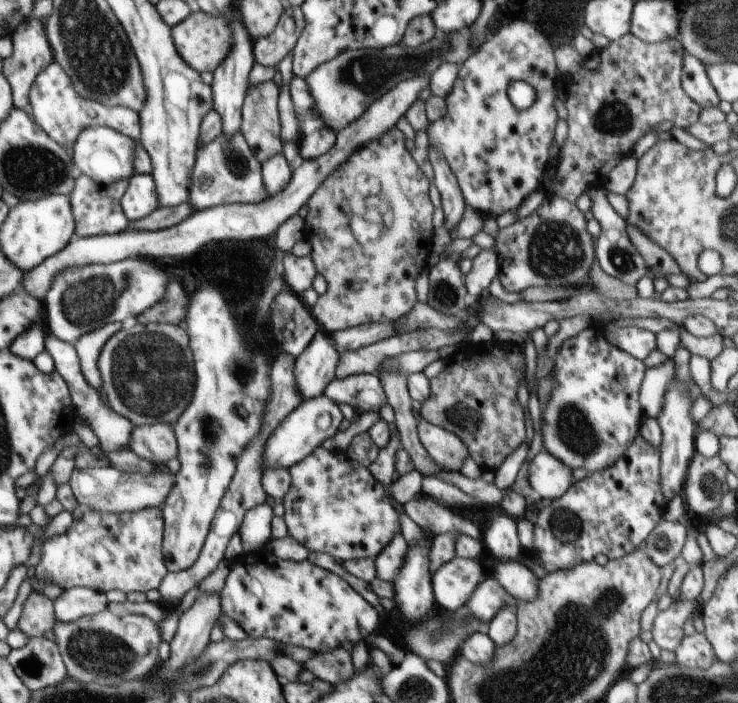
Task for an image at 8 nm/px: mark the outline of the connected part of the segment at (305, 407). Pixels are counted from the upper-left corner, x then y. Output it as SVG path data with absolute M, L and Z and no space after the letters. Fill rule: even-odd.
M320 395L311 399L304 399L288 415L267 441L263 455L263 470L272 467L290 468L293 464L304 460L309 454L321 446L327 438L332 438L338 432L338 426L342 424L344 417L337 403L326 395ZM326 414L330 418L330 424L326 430L318 426L318 418Z

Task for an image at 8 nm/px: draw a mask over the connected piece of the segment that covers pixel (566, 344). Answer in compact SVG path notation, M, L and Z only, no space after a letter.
M592 325L587 329L582 330L576 336L566 339L557 350L556 357L556 364L554 366L557 378L556 388L554 388L554 392L552 392L552 398L550 398L546 411L542 414L542 418L545 420L545 423L541 428L544 450L548 451L553 457L559 458L565 465L568 465L572 469L584 467L588 472L595 473L596 471L612 467L613 464L623 456L626 449L630 444L632 444L632 441L639 434L641 420L644 416L639 401L639 394L641 382L643 381L645 372L647 371L643 361L634 358L631 354L628 354L617 346L610 344L603 333L602 327Z

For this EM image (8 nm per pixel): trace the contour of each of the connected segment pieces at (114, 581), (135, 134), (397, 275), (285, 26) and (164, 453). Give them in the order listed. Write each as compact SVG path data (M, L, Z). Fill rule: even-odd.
M148 507L136 512L105 513L104 511L84 511L81 520L74 520L70 530L64 535L53 537L48 541L39 541L41 549L40 562L31 574L40 582L58 584L64 589L88 587L92 590L107 593L108 590L118 589L122 592L145 592L156 590L170 572L162 551L166 521L159 507Z
M54 60L35 78L29 94L29 103L35 122L62 146L74 145L84 129L95 126L112 127L138 142L142 137L142 120L138 112L123 106L107 107L92 99L85 99L76 90L67 71Z
M395 127L389 130L378 141L368 143L351 155L348 161L325 179L307 202L308 212L303 217L308 234L304 232L304 238L310 240L312 236L313 251L310 257L315 262L317 272L327 280L326 292L319 295L310 311L326 334L368 323L396 322L418 302L415 284L420 273L426 270L426 262L432 251L433 214L436 208L429 197L432 182L420 170L404 142L405 137L400 129ZM330 204L338 206L342 214L348 214L352 230L350 240L360 246L362 252L344 254L342 248L332 246L330 236L326 238L324 230L310 230L314 220L330 220Z
M287 5L272 34L253 41L255 62L276 68L284 56L292 52L304 27L305 16L301 7Z
M167 424L134 427L129 448L138 456L154 463L166 463L177 458L178 454L173 426Z

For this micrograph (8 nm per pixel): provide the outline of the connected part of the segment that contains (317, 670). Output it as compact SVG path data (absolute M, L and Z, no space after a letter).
M343 647L315 654L303 664L303 668L310 670L318 679L329 682L333 686L344 683L353 676L354 672L351 654Z

